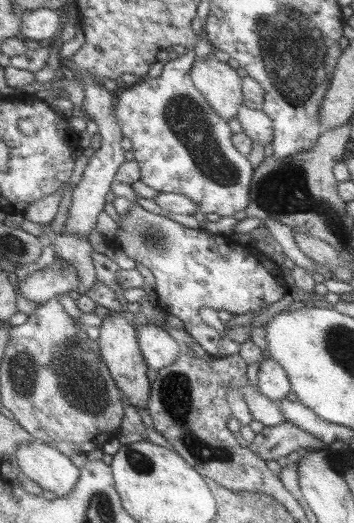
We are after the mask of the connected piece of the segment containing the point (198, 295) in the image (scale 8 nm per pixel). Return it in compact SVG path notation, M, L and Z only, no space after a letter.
M132 203L130 210L121 216L120 228L116 232L117 246L120 250L132 258L135 262L140 262L152 272L156 280L154 290L158 296L158 305L167 314L172 314L182 320L184 330L206 350L207 354L218 357L220 354L220 338L218 330L207 325L200 315L200 308L212 308L212 310L228 310L233 315L253 312L257 308L264 308L269 304L274 304L282 300L288 290L284 272L281 267L270 258L253 248L252 245L243 246L233 242L230 238L218 234L211 234L202 229L193 230L178 224L169 217L154 214L145 210L138 203Z

